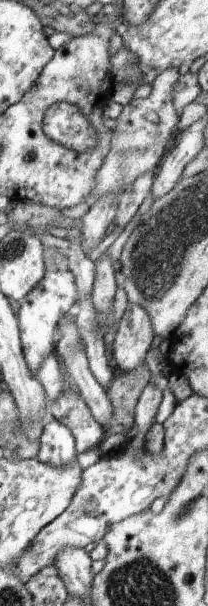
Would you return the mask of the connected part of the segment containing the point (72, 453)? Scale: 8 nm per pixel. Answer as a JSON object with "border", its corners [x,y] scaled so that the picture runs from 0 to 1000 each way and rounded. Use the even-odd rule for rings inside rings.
{"border":[[[236,688],[192,719],[178,756],[226,766],[313,769],[370,761],[351,715],[298,696]]]}

